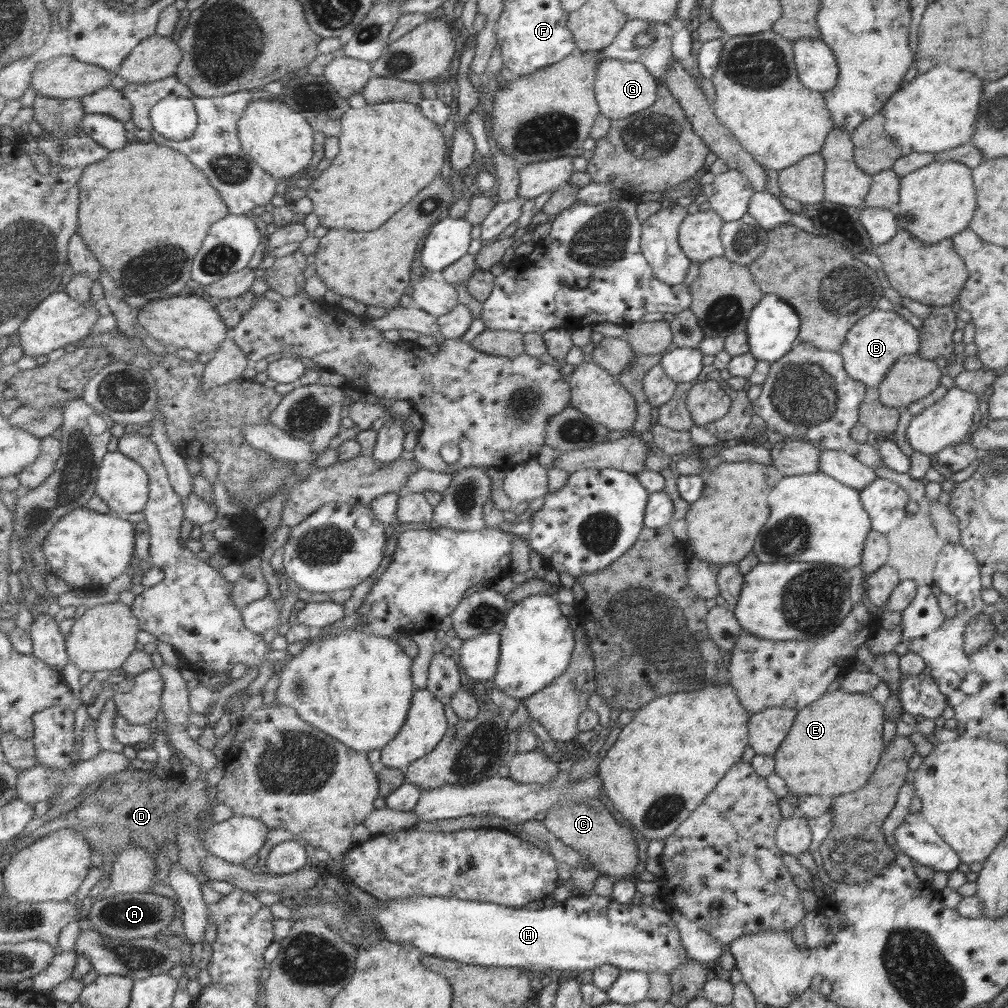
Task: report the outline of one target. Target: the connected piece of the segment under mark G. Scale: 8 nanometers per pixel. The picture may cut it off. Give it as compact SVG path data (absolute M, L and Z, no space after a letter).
M606 57L599 66L599 79L596 83L597 99L601 111L606 116L612 120L622 120L654 106L659 99L660 86L661 83L643 62Z

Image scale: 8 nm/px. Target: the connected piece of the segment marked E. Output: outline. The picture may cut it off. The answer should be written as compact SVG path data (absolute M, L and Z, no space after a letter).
M842 688L825 693L819 700L801 708L774 754L775 772L785 780L790 794L835 797L844 793L854 793L854 790L862 788L874 772L881 758L880 754L884 753L883 712L884 704L873 700L868 694L848 694Z

